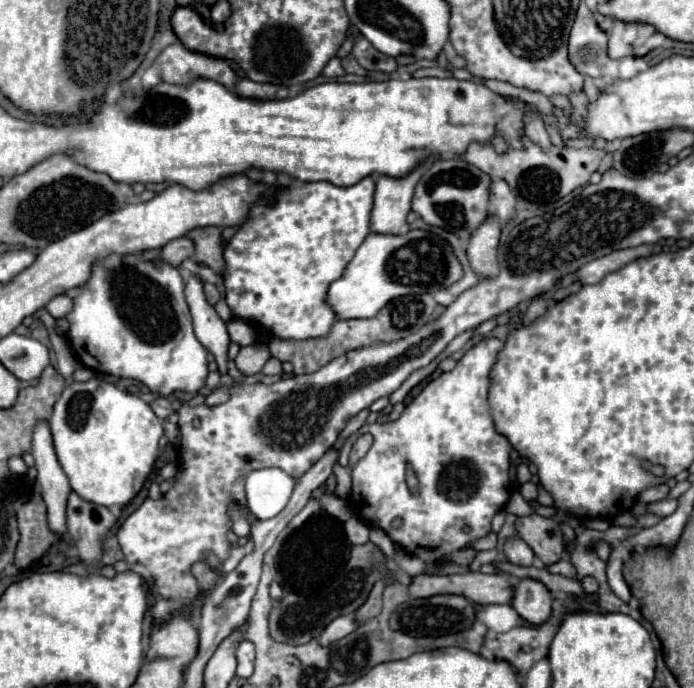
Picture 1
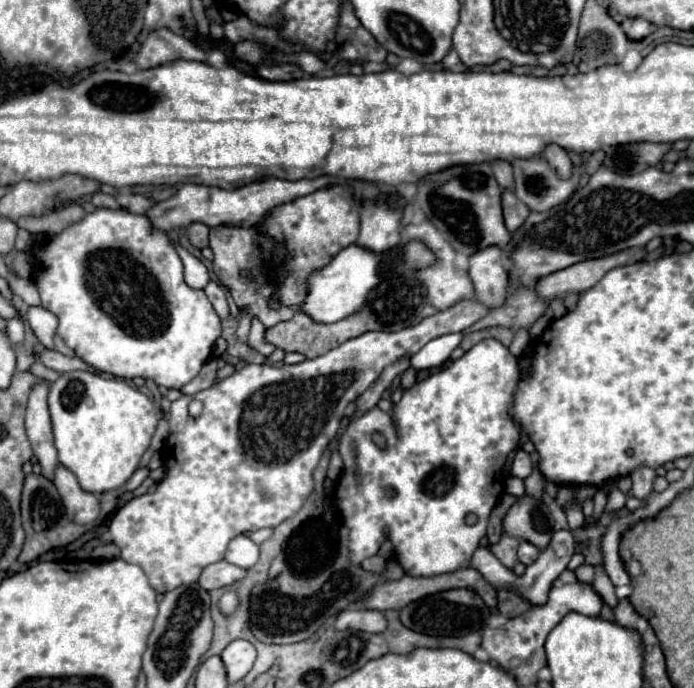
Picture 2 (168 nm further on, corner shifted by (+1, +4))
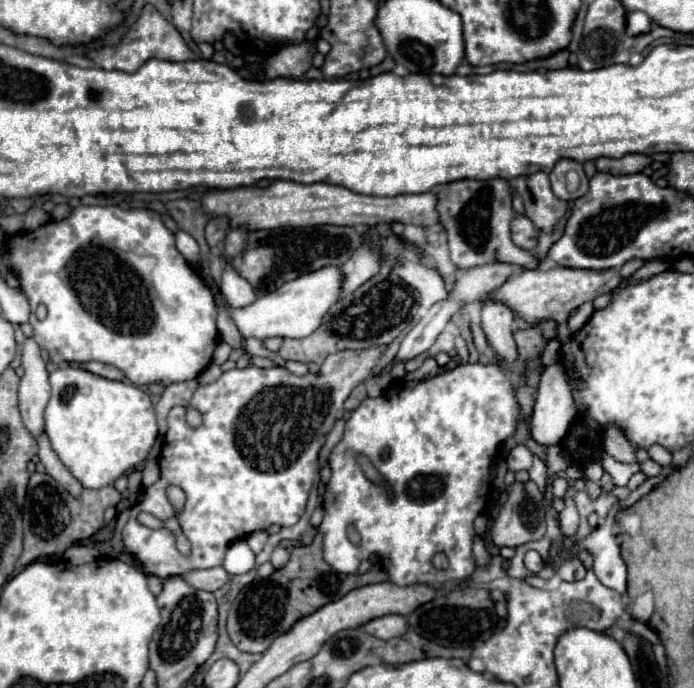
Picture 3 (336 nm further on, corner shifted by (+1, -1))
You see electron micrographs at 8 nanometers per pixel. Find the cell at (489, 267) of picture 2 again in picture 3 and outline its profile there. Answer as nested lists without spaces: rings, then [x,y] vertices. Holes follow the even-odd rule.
[[[493,300],[481,304],[481,320],[487,342],[505,364],[517,360],[517,344],[513,340],[513,312]]]

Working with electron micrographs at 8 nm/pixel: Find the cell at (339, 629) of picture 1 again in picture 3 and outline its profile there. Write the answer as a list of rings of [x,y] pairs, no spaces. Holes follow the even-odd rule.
[[[399,614],[383,616],[383,618],[375,618],[375,620],[367,622],[365,626],[361,626],[361,630],[377,636],[381,640],[389,640],[389,638],[403,636],[407,632],[407,620],[405,620],[405,616],[399,616]]]

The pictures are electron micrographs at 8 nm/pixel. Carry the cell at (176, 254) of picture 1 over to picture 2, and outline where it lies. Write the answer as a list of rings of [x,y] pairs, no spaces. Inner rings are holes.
[[[193,223],[193,225],[189,225],[189,227],[185,229],[185,237],[187,237],[189,243],[191,243],[193,247],[197,247],[197,249],[207,247],[207,243],[209,243],[207,233],[209,233],[209,227],[203,225],[203,223]]]

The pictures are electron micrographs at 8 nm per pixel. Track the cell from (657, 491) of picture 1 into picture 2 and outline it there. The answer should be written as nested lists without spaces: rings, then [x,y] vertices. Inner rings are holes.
[[[647,467],[631,473],[633,487],[631,487],[629,495],[639,497],[639,499],[647,499],[653,493],[653,481],[655,481],[655,477],[657,477],[657,473],[653,469],[647,469]]]

